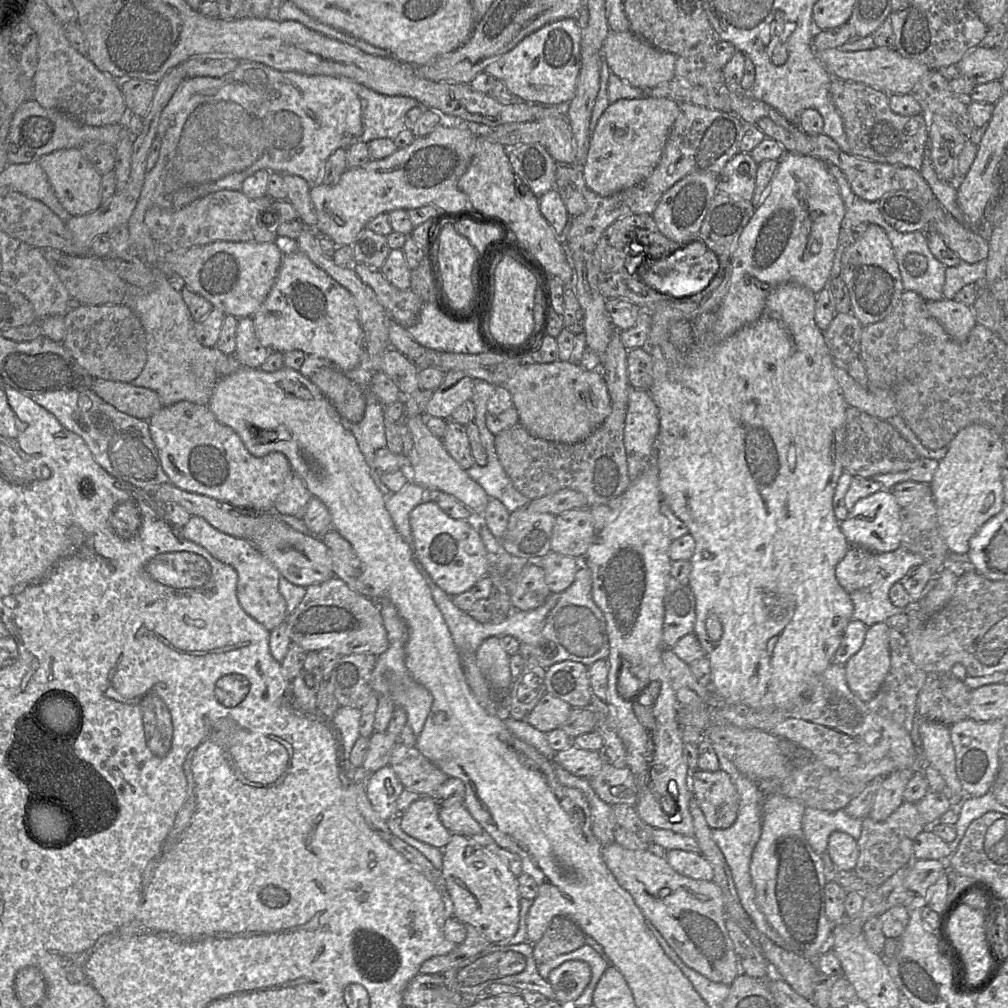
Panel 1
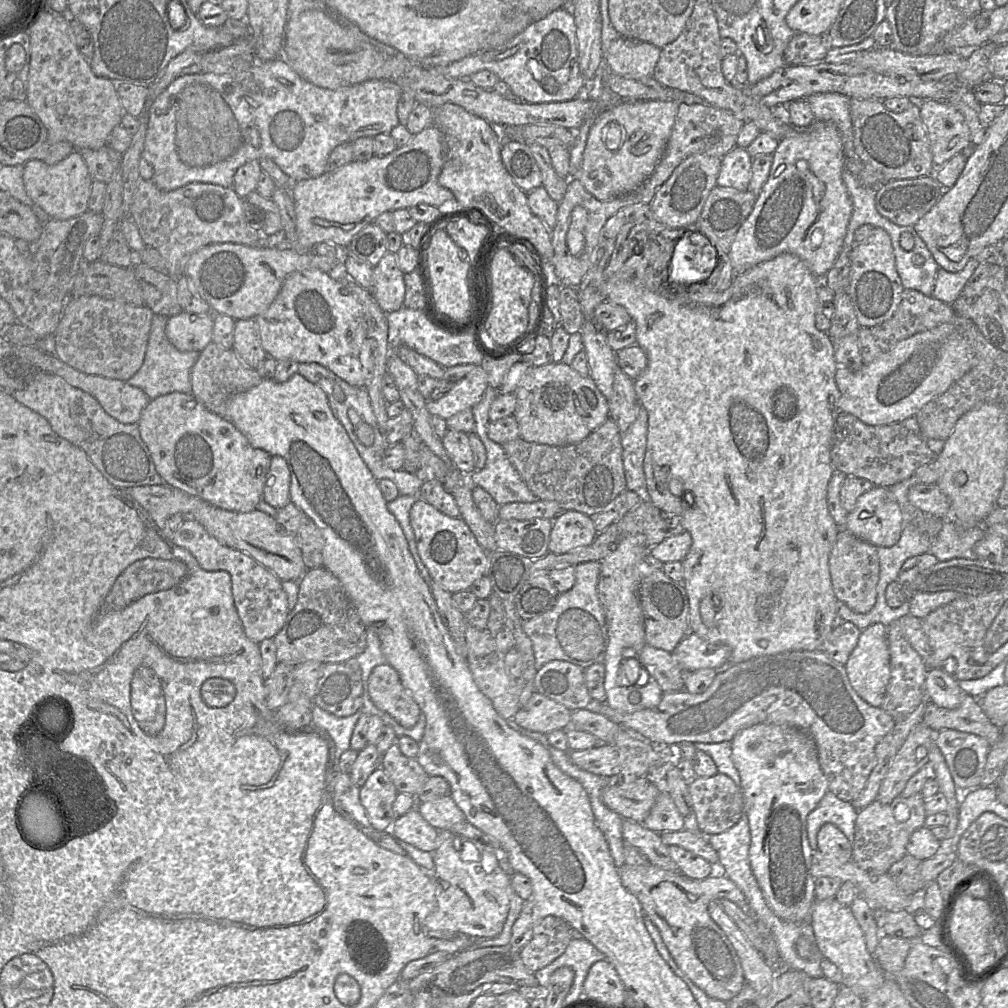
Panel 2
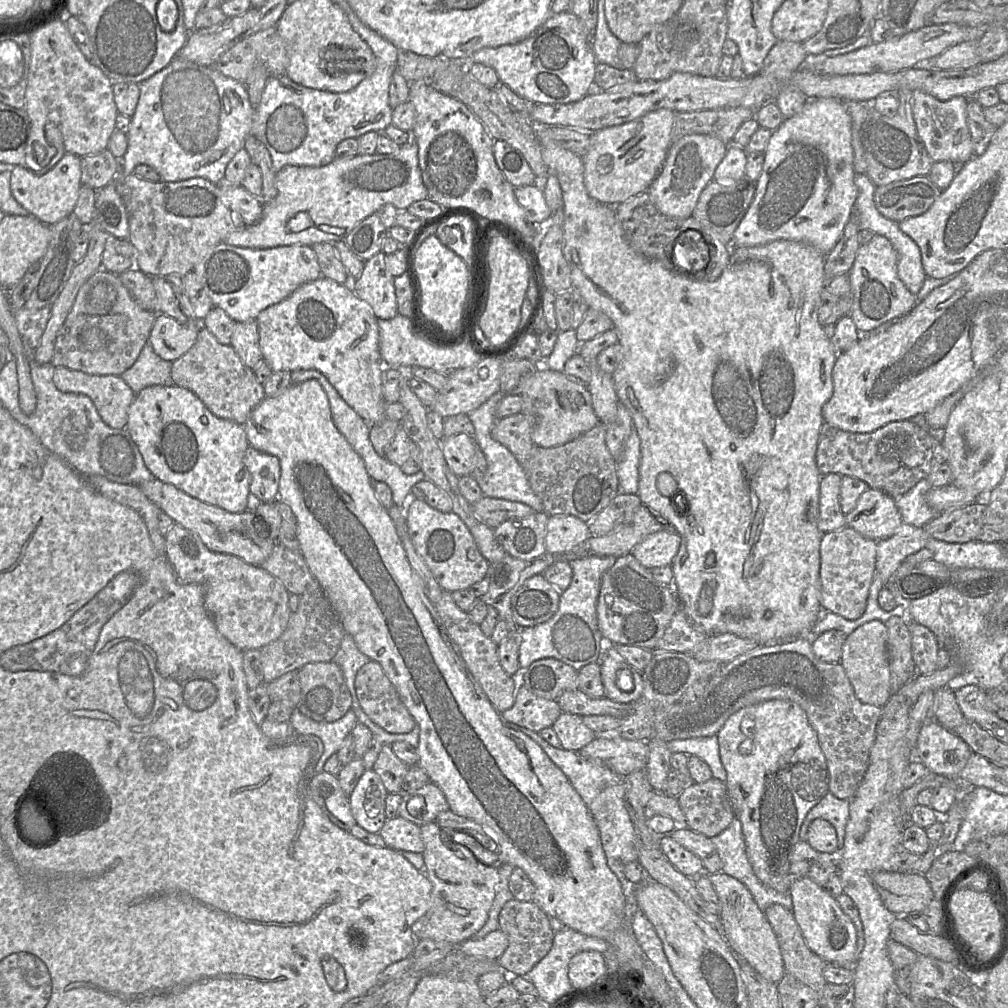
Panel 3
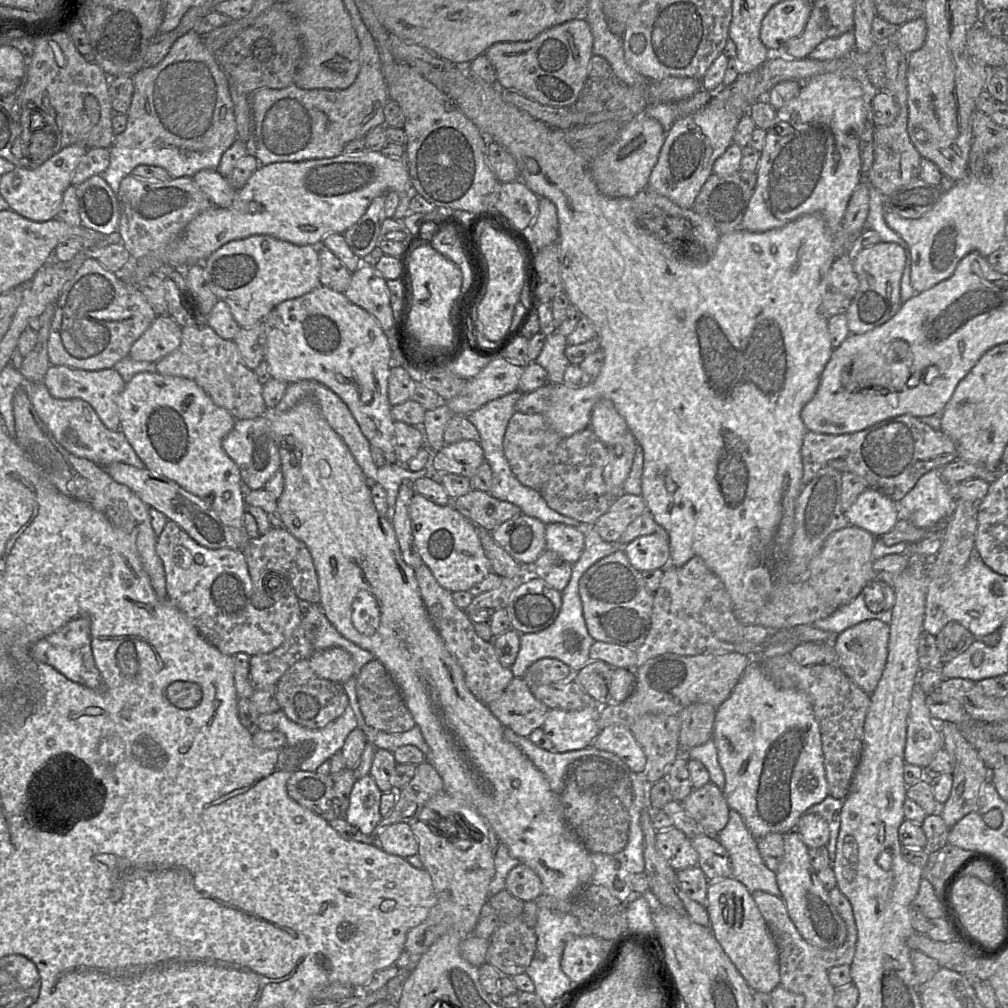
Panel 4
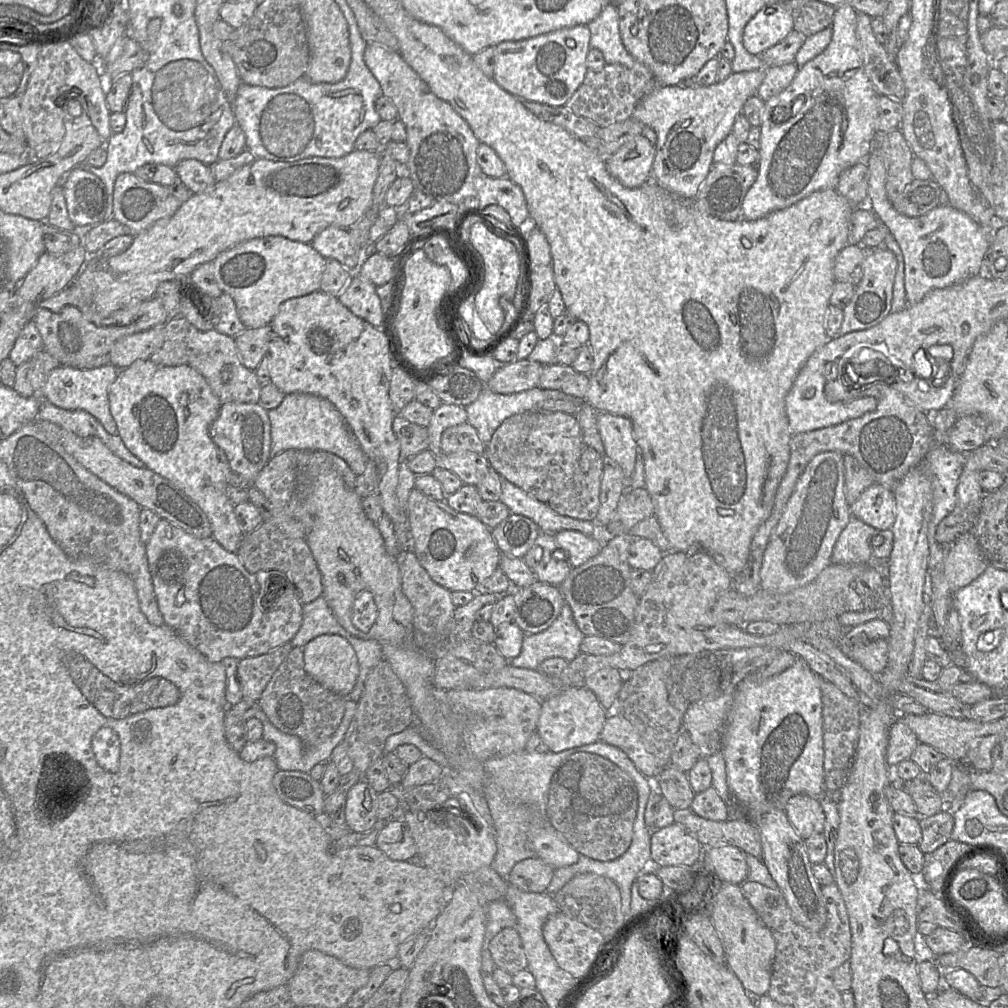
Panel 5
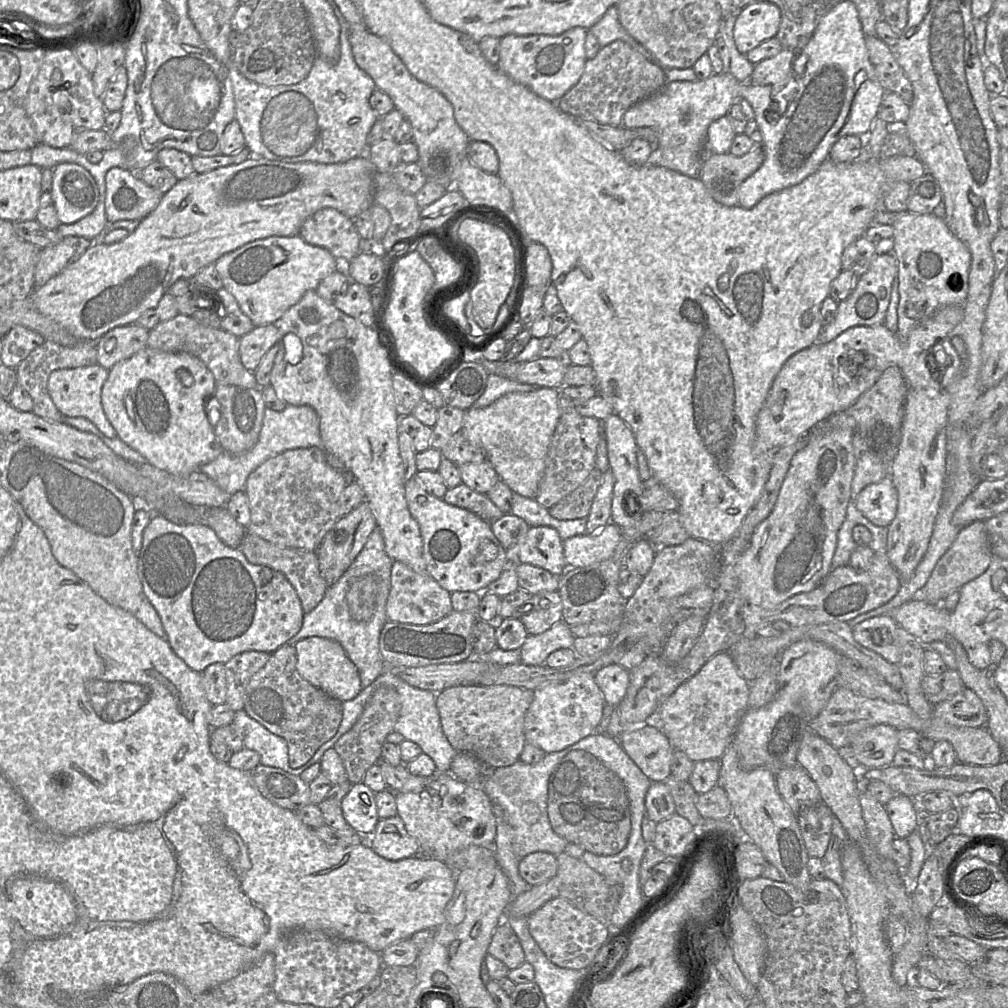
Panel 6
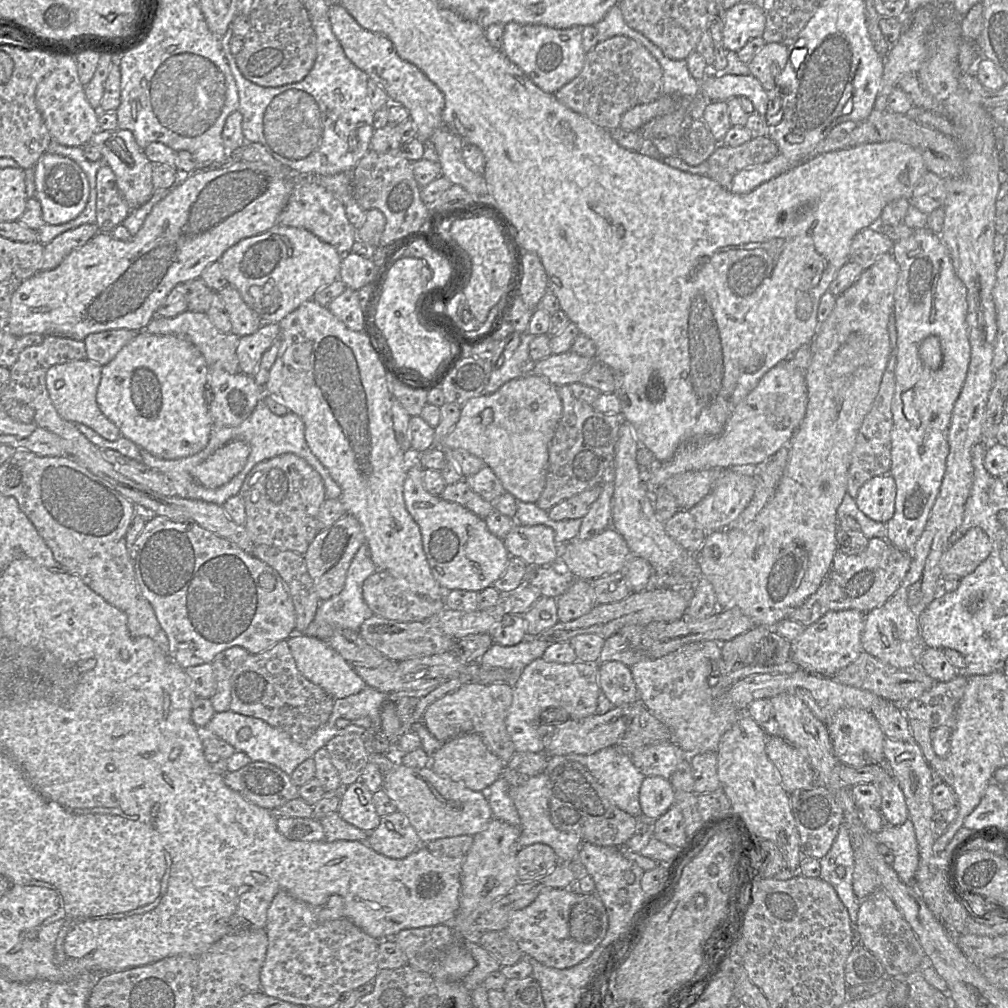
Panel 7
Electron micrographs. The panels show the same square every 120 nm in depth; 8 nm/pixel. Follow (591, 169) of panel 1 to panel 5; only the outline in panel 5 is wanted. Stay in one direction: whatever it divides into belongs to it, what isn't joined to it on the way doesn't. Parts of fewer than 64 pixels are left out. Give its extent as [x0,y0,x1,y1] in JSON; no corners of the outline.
[604,135,655,188]

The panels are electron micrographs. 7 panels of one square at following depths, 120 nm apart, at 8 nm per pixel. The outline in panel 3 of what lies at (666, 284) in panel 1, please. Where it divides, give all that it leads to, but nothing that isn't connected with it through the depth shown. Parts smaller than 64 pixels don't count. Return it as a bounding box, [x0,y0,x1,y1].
[672,230,709,273]

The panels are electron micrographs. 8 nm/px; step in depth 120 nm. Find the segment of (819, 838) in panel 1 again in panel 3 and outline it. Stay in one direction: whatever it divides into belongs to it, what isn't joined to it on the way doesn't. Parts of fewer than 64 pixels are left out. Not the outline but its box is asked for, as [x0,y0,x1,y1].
[799,791,850,856]

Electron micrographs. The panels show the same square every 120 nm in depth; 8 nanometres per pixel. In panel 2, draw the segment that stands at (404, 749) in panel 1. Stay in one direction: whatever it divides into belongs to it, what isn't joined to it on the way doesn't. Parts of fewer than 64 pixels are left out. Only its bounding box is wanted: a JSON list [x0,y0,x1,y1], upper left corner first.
[381,743,429,796]

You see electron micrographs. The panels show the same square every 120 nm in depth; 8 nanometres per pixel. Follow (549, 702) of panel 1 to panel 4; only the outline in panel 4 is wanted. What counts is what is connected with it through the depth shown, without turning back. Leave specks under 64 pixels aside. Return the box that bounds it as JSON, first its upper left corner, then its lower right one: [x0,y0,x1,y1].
[487,677,549,737]

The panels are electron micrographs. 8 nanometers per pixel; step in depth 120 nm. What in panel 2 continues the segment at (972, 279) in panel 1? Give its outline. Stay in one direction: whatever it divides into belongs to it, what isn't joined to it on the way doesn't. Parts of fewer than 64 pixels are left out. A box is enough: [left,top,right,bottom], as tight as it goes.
[932,260,978,304]

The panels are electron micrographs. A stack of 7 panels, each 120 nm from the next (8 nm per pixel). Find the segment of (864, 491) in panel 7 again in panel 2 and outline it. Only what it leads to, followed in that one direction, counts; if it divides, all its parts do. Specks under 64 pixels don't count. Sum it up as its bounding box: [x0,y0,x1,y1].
[844,486,905,547]

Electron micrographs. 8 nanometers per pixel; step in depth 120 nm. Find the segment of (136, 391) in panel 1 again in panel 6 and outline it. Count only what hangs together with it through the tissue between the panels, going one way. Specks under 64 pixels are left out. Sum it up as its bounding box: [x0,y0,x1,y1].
[48,364,117,438]

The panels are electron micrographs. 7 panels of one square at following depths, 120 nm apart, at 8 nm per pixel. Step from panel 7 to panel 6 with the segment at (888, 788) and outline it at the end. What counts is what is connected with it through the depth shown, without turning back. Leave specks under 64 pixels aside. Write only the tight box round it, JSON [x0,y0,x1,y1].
[885,794,920,839]

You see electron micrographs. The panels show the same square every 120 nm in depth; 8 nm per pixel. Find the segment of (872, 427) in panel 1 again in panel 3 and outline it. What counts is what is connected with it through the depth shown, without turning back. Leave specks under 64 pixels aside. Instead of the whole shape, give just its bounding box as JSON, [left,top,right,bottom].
[815,420,947,497]

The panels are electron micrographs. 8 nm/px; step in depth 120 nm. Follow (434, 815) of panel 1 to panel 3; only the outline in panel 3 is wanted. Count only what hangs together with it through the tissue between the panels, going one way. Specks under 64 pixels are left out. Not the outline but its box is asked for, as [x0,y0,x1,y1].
[379,816,424,852]

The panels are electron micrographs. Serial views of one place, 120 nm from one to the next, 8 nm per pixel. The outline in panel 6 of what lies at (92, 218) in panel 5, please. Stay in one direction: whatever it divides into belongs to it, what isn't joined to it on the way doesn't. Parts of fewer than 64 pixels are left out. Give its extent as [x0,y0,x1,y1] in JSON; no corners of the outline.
[50,163,99,224]

